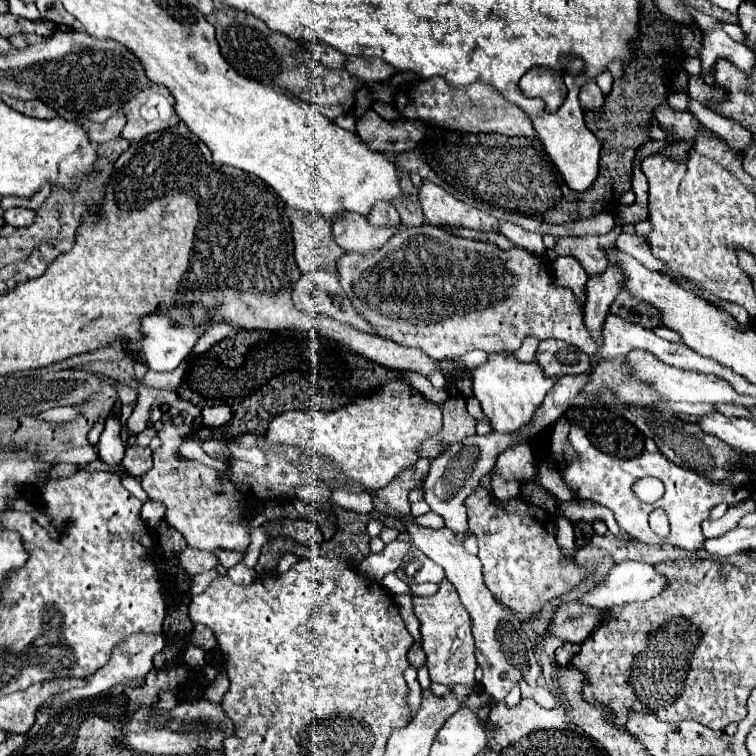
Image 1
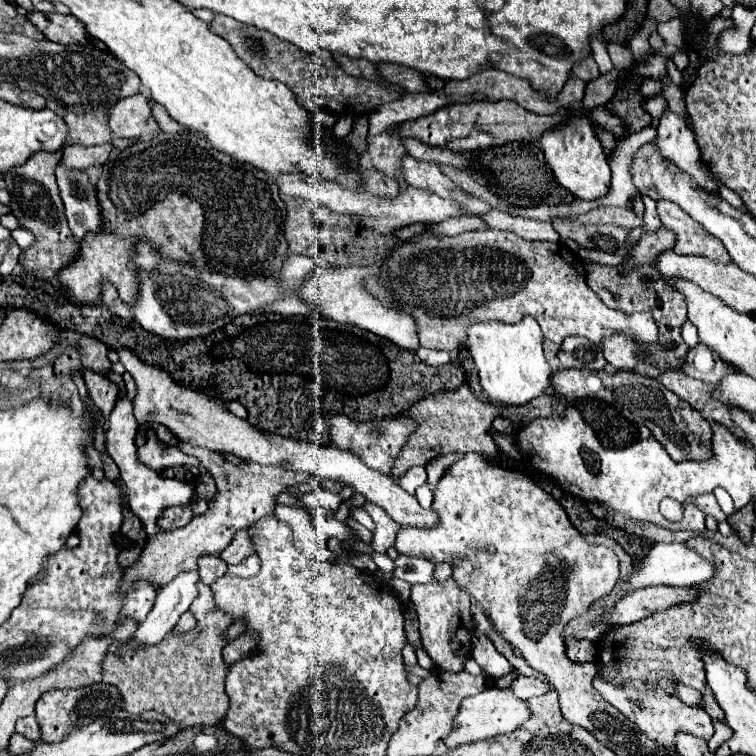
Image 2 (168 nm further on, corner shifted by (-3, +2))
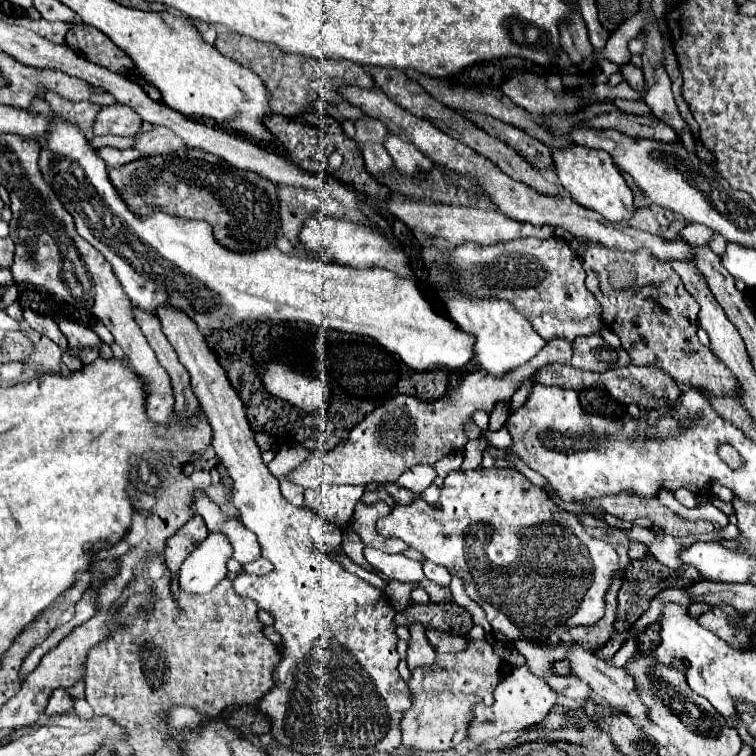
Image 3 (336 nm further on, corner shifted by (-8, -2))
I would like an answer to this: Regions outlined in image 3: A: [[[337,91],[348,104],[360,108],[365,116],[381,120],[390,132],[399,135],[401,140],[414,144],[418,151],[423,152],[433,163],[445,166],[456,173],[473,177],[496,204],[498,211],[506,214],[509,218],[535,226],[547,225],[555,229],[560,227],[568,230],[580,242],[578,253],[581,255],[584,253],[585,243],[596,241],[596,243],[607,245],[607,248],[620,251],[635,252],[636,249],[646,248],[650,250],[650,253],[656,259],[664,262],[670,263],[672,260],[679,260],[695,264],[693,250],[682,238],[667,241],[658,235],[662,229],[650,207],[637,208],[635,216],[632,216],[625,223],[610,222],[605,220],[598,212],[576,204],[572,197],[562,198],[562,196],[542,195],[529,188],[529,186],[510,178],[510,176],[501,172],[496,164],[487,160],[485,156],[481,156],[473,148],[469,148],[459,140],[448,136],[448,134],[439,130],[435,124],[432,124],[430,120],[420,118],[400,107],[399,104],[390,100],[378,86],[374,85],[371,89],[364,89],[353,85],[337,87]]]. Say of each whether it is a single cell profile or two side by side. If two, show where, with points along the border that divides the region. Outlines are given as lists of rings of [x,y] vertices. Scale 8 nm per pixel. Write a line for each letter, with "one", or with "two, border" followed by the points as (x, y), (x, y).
A: two, border (625, 222), (648, 233), (655, 233), (657, 235)

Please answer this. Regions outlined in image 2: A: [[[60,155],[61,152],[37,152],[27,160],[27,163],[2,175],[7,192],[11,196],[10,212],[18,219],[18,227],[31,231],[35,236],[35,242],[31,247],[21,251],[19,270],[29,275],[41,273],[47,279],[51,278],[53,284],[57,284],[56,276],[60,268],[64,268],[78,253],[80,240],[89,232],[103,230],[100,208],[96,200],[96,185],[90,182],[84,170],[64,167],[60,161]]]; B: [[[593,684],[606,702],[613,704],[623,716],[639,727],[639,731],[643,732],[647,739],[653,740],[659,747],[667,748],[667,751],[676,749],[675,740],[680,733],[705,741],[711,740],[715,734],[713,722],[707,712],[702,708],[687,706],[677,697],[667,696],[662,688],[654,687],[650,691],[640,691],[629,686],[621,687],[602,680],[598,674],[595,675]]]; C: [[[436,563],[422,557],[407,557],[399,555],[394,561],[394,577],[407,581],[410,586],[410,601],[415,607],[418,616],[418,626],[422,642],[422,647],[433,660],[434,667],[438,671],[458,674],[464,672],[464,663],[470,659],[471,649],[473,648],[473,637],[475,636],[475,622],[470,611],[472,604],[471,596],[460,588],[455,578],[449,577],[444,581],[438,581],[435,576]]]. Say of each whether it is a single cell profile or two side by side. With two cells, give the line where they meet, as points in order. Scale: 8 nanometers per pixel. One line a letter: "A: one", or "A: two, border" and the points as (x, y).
A: two, border (60, 161), (54, 169), (55, 181), (63, 204), (68, 228), (71, 234), (79, 241)
B: one
C: two, border (438, 581), (424, 583), (411, 585)

